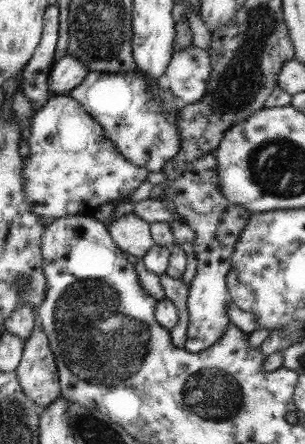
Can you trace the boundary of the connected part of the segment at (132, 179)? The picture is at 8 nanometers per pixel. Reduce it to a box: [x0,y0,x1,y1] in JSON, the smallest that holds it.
[22,94,146,220]

